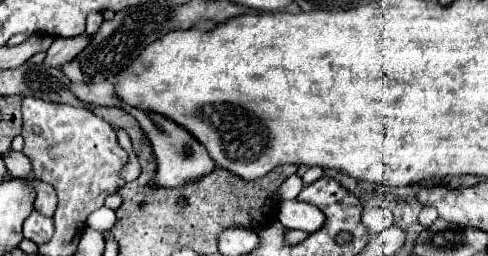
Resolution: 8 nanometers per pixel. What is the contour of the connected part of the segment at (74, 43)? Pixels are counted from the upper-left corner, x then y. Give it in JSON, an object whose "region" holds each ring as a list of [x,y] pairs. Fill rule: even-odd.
{"region":[[[77,35],[77,37],[57,37],[51,47],[47,49],[47,57],[45,63],[51,67],[61,67],[63,63],[75,59],[75,55],[79,55],[79,51],[83,51],[83,47],[87,47],[87,43],[91,43],[93,35]]]}

